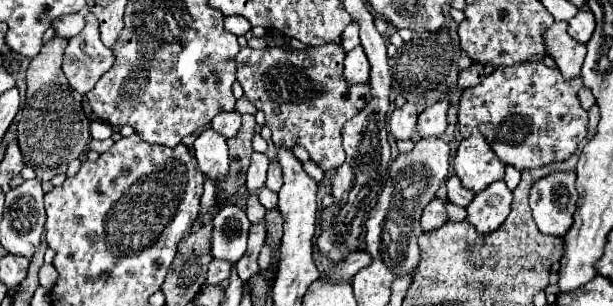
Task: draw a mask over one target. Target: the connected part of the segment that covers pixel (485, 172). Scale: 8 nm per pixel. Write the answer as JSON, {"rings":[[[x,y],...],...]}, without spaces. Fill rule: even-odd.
{"rings":[[[473,129],[469,139],[463,139],[457,147],[457,155],[453,159],[453,167],[463,187],[479,193],[489,183],[503,179],[505,165],[493,155],[485,137]]]}

